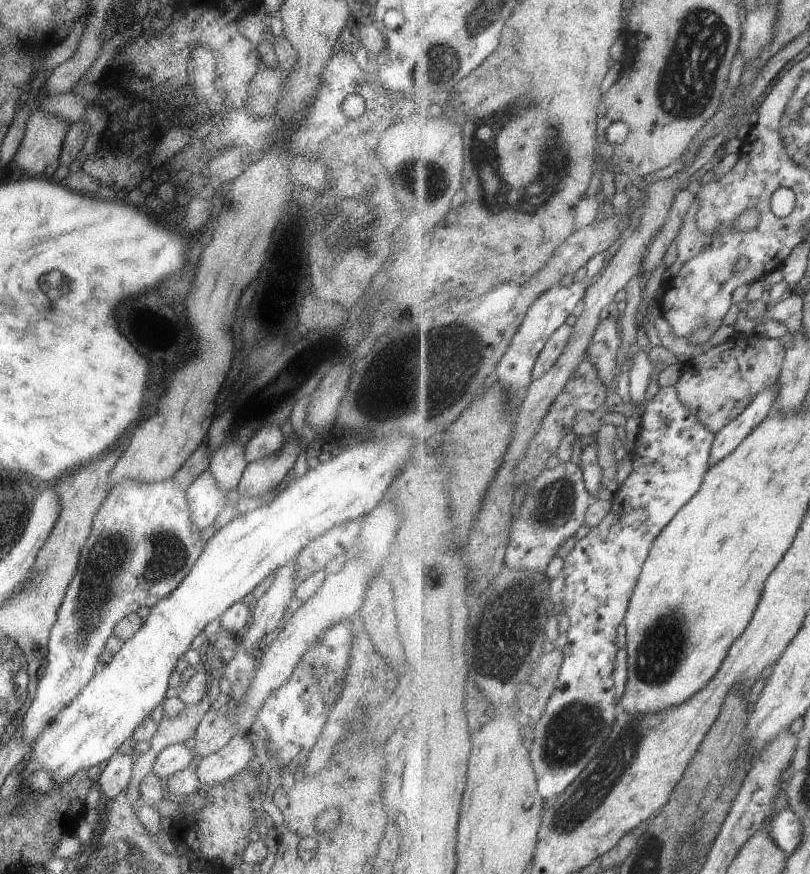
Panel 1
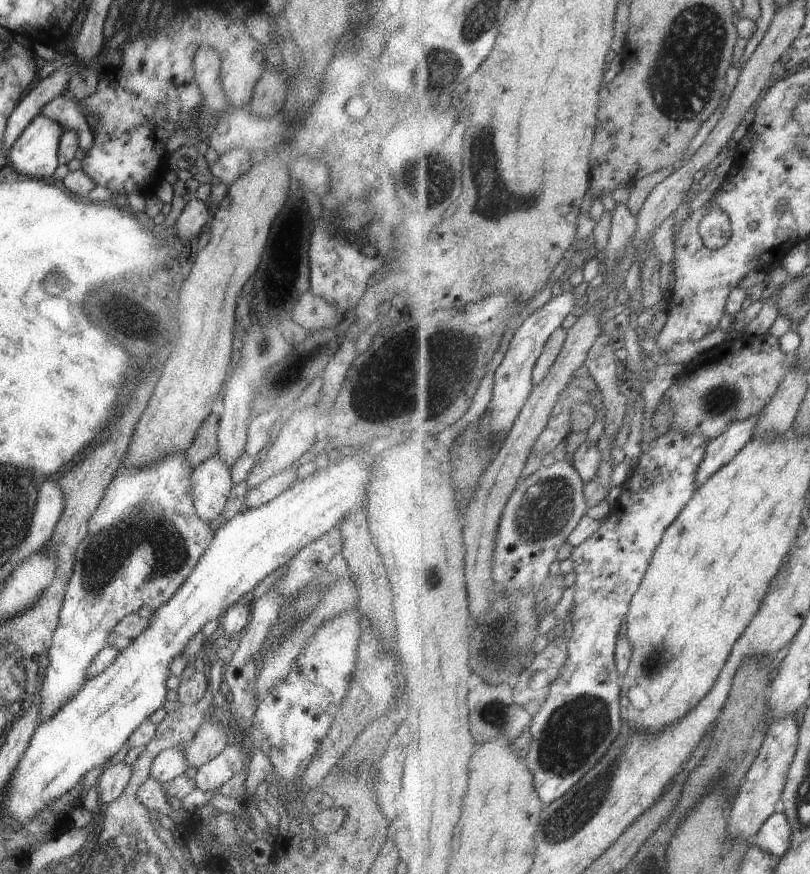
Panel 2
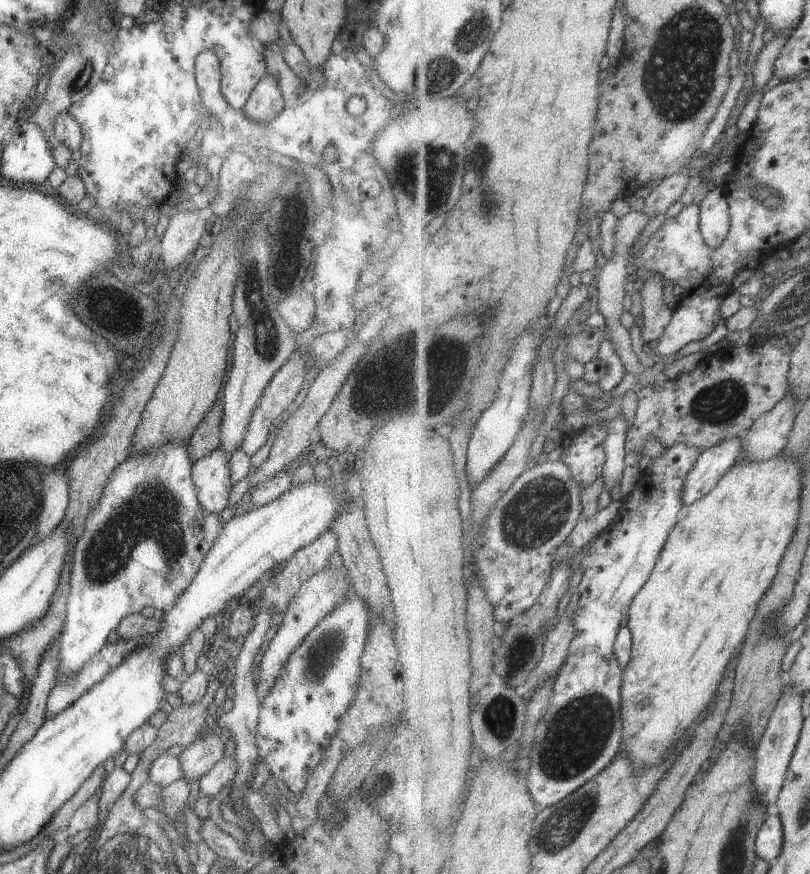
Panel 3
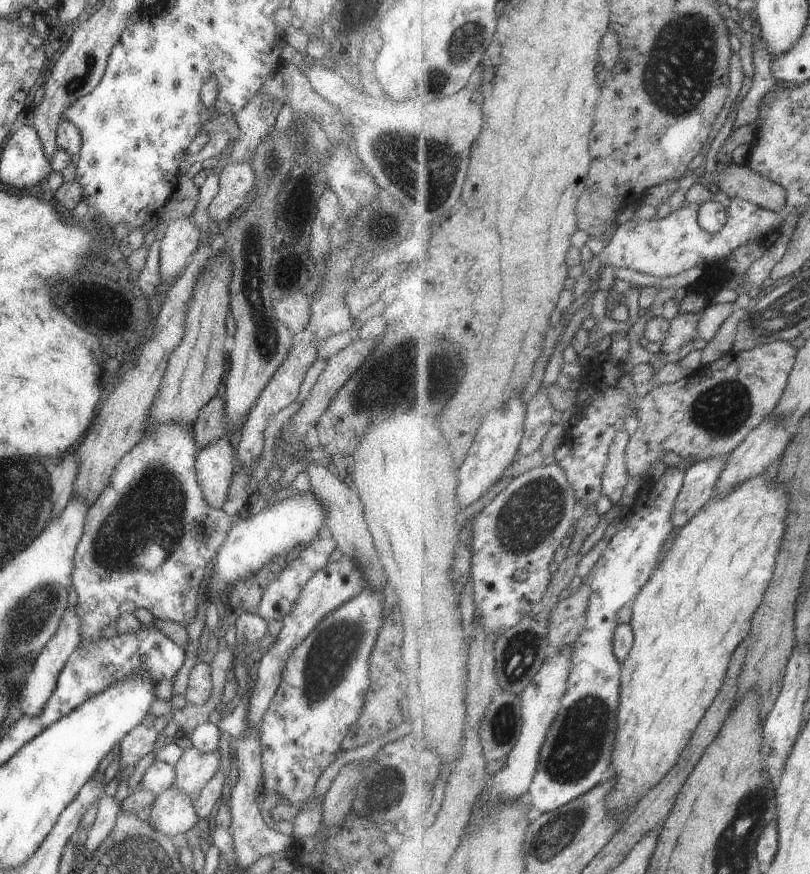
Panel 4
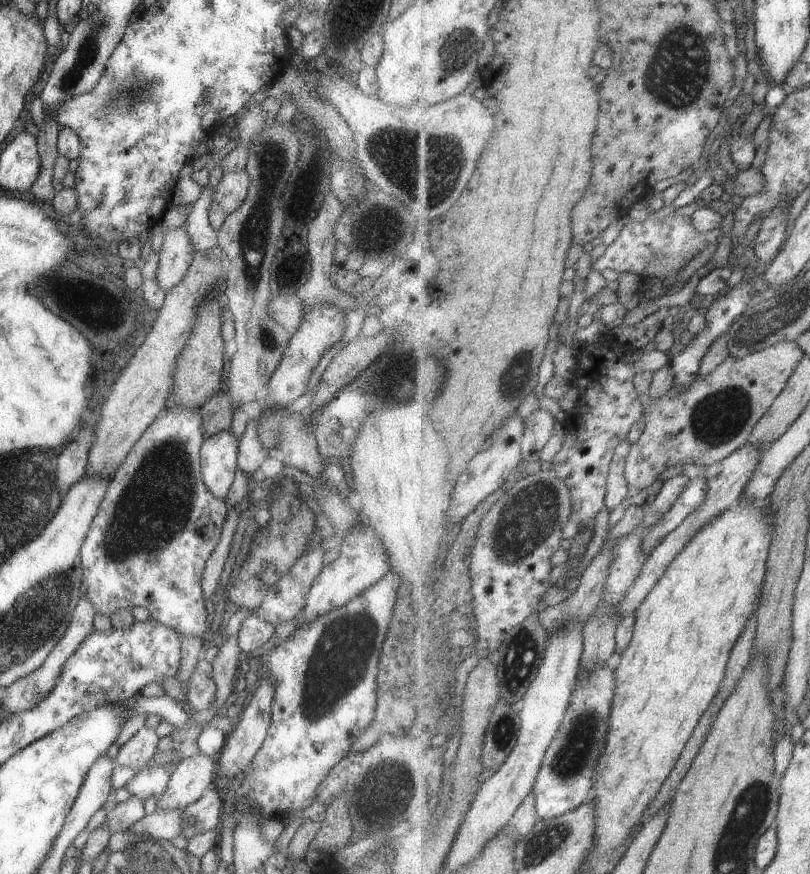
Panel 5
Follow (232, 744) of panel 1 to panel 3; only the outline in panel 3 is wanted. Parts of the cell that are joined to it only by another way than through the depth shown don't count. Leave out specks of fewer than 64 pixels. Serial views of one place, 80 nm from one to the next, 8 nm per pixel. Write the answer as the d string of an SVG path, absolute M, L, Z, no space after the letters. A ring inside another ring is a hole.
M222 756L218 761L215 761L215 764L212 764L211 768L208 768L198 780L198 794L209 798L209 801L217 794L221 795L223 791L222 787L231 779L233 780L237 769L238 766L233 756L230 758Z

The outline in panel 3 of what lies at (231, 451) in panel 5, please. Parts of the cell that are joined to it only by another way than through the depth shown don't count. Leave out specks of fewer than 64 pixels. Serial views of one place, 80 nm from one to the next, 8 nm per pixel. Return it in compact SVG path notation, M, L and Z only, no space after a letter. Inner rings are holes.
M219 446L201 455L192 464L190 475L196 488L196 499L206 513L220 513L227 506L232 486L229 458Z

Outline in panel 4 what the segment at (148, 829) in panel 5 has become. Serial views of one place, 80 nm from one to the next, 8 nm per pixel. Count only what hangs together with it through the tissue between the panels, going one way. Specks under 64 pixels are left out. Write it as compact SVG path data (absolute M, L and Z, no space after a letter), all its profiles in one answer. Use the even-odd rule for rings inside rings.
M170 786L155 796L148 817L144 817L145 822L170 838L182 835L196 822L192 801L186 794Z

